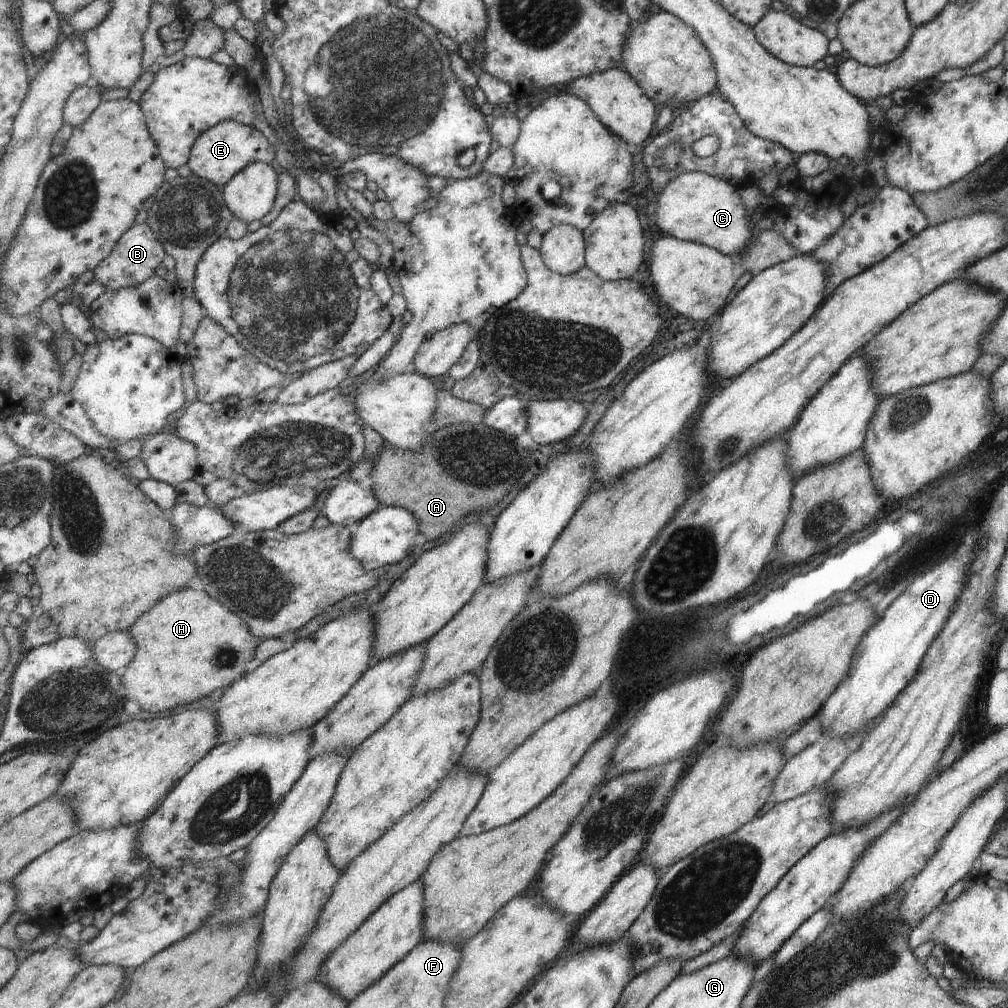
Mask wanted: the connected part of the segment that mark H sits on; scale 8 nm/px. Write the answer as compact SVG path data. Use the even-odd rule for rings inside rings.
M198 586L179 590L151 608L129 634L137 644L133 662L121 673L127 696L147 712L165 712L191 704L242 678L247 662L257 658L260 639L223 602Z

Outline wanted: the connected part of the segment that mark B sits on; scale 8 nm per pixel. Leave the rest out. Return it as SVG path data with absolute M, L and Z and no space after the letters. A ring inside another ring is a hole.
M147 222L135 223L115 245L111 256L95 269L95 280L101 281L108 290L139 286L155 276L155 268L162 266L162 259L167 255L165 248L154 230Z

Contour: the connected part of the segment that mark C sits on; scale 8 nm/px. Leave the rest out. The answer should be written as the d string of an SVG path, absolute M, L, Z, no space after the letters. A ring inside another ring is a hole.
M687 169L673 178L660 195L653 213L660 213L657 221L659 229L667 235L684 241L703 243L727 256L735 256L751 238L747 226L747 214L735 194L735 188L727 181L713 175L707 176L701 170Z

